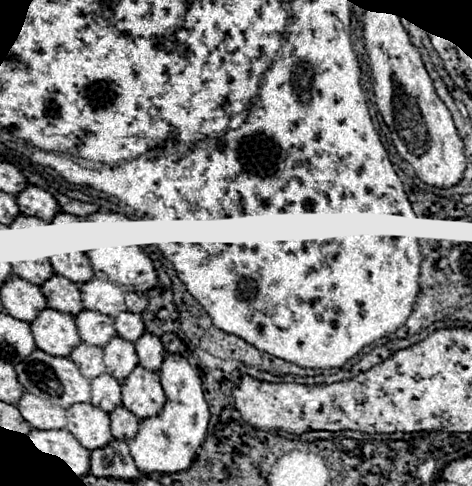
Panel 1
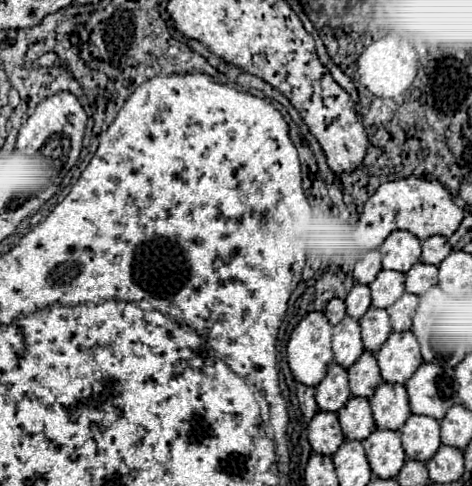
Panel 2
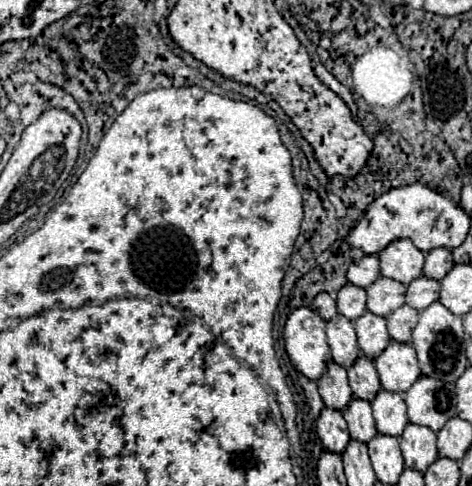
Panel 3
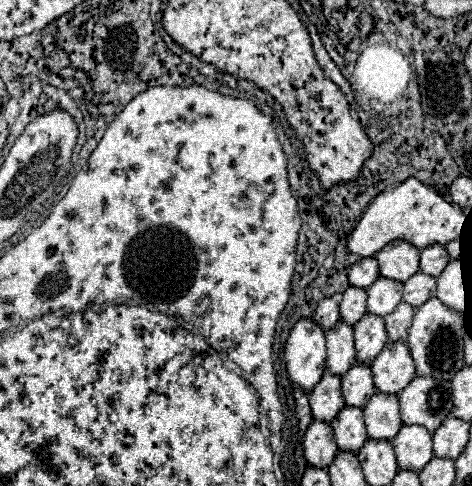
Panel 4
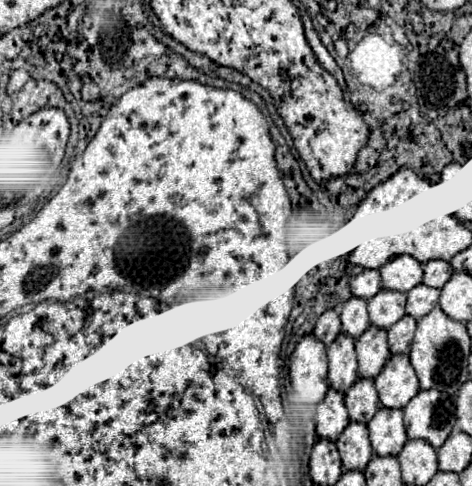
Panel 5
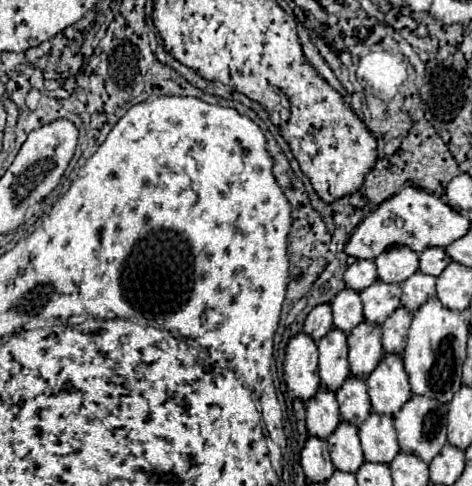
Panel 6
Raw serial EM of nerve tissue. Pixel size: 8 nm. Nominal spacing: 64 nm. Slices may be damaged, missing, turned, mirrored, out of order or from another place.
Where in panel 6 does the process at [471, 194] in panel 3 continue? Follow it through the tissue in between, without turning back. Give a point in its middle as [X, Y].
[464, 194]

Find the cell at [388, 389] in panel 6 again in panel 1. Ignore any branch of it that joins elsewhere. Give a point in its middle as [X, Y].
[56, 335]

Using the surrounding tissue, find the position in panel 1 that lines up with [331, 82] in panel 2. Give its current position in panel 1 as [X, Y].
[321, 424]

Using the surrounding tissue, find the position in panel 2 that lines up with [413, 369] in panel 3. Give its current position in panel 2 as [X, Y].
[414, 361]

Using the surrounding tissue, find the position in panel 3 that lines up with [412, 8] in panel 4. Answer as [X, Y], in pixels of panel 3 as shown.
[412, 10]

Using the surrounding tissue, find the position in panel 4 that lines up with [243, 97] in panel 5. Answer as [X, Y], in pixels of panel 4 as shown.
[250, 111]

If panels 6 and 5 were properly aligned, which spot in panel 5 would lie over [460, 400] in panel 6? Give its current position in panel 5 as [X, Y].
[468, 396]

